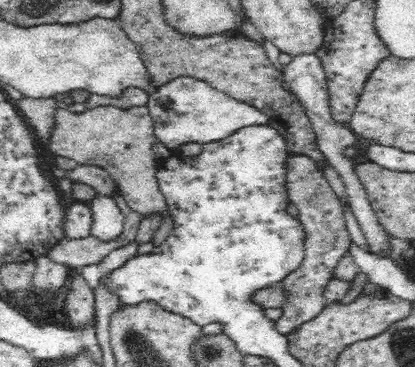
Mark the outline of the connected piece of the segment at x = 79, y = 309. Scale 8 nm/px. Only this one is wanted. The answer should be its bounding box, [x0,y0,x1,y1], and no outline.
[65,276,95,325]

